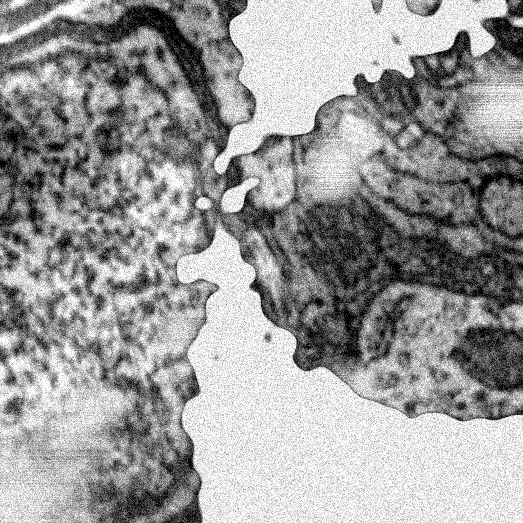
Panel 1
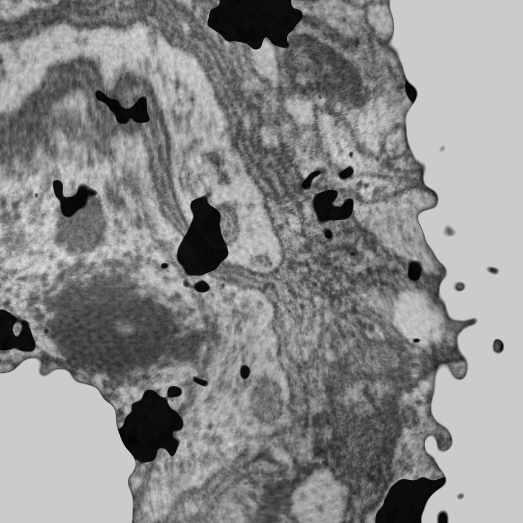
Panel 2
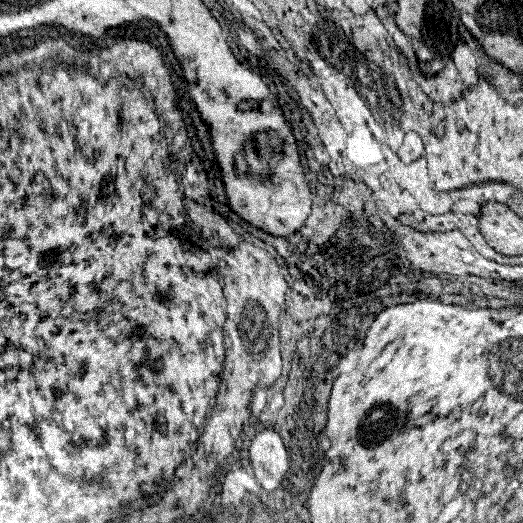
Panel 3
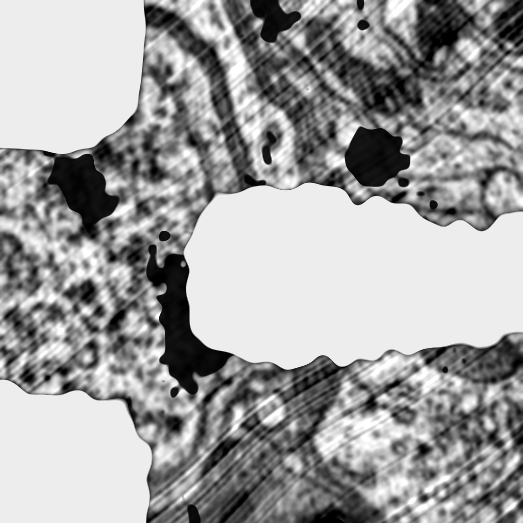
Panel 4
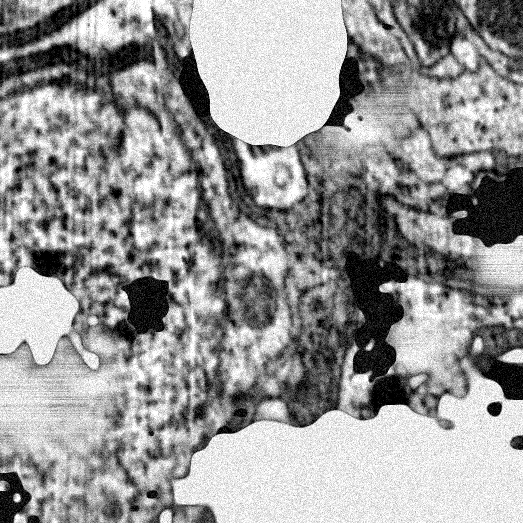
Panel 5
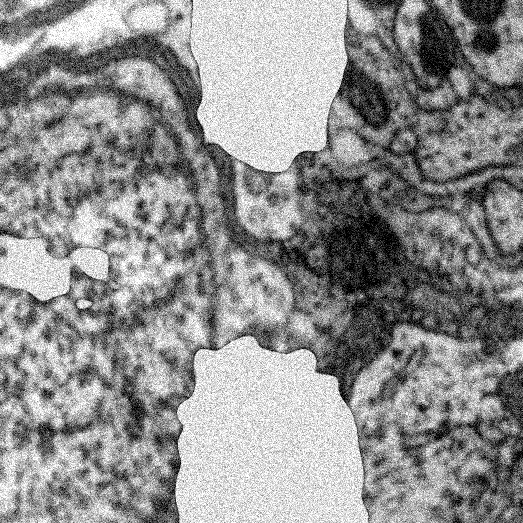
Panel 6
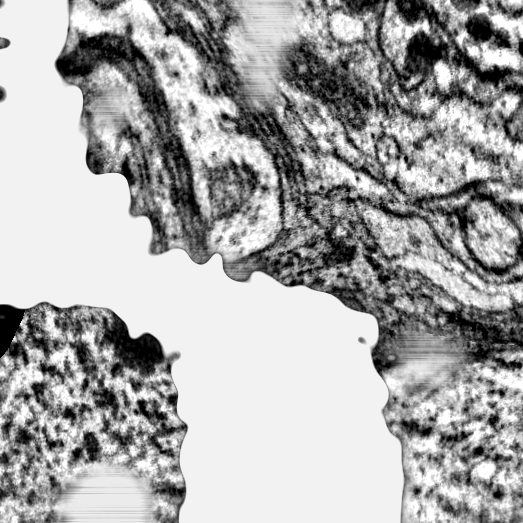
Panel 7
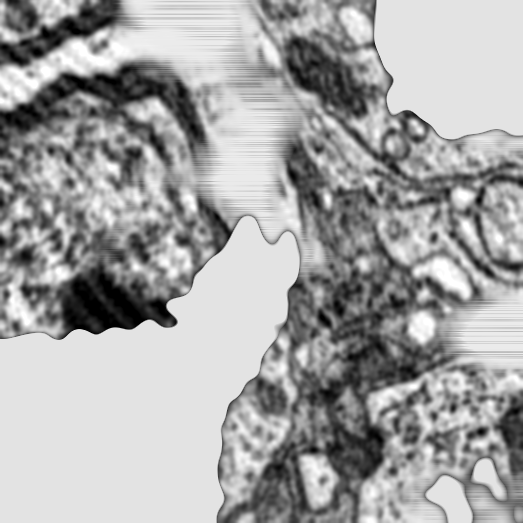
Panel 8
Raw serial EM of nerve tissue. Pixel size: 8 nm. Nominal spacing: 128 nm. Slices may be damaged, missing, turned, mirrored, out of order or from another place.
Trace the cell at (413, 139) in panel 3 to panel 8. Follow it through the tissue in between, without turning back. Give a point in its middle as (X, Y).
(395, 146)

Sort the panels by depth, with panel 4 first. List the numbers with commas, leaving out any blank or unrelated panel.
4, 1, 5, 3, 6, 7, 8, 2

